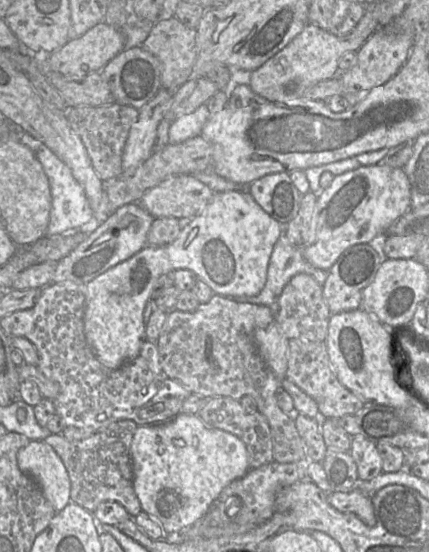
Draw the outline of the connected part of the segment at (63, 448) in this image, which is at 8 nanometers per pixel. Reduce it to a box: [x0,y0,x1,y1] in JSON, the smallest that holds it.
[44,420,142,517]

